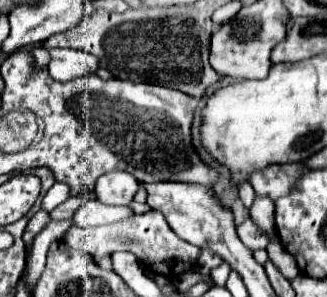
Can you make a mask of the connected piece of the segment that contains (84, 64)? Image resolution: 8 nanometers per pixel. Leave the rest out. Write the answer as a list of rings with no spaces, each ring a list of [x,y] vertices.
[[[51,49],[49,73],[55,81],[71,81],[99,69],[99,59],[85,51],[75,49]]]

